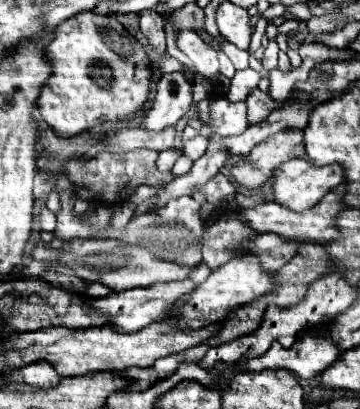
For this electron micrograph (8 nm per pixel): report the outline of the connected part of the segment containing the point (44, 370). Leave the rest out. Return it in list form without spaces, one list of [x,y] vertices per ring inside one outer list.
[[[37,361],[37,363],[31,363],[27,367],[21,369],[23,373],[23,381],[27,385],[35,385],[35,387],[57,387],[57,383],[61,381],[61,377],[57,375],[57,371],[45,363],[45,361]]]

